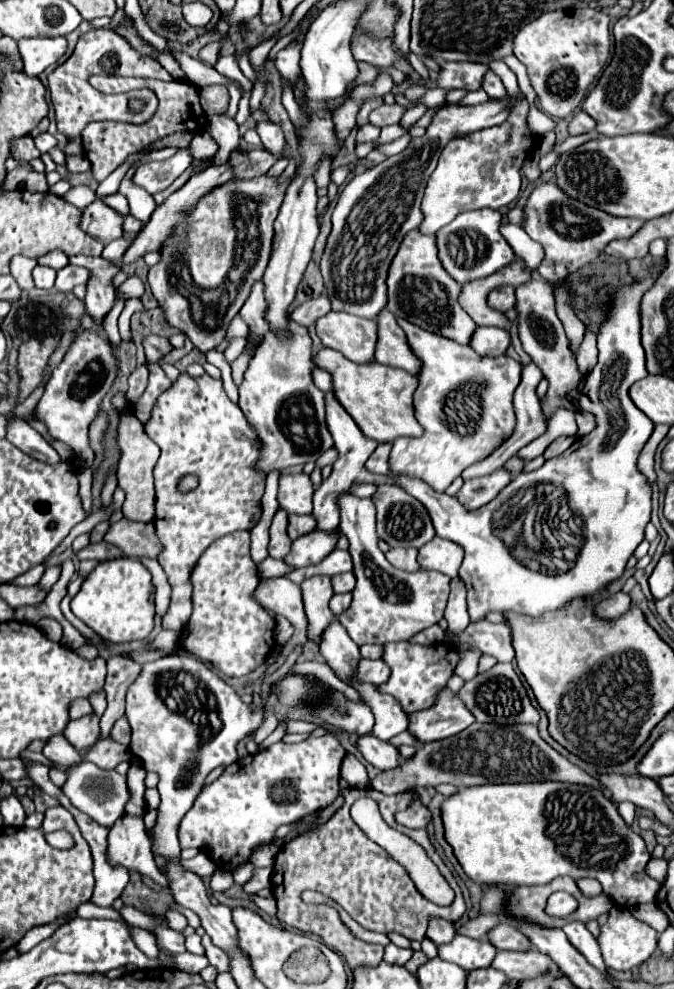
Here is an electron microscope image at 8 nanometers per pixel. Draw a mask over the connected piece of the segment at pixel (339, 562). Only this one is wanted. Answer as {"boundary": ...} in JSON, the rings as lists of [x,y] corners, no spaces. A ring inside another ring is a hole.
{"boundary":[[[335,549],[333,553],[329,553],[321,563],[317,565],[309,565],[309,567],[303,567],[303,569],[295,569],[289,579],[293,579],[297,585],[303,583],[303,579],[309,579],[309,577],[315,577],[315,575],[337,575],[337,573],[347,573],[353,569],[353,563],[351,563],[351,555],[347,551],[341,551],[341,549]]]}

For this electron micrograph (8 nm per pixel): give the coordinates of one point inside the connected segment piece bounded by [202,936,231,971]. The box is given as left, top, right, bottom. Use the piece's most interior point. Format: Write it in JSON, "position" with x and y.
{"position":[221,959]}

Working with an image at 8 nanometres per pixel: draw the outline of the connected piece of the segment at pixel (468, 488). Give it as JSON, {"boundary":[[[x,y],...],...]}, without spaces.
{"boundary":[[[501,467],[489,475],[483,475],[483,477],[467,479],[463,483],[463,487],[459,489],[457,499],[467,509],[479,509],[479,507],[487,505],[491,499],[495,499],[499,495],[499,491],[511,483],[511,479],[513,479],[513,475],[505,467]]]}

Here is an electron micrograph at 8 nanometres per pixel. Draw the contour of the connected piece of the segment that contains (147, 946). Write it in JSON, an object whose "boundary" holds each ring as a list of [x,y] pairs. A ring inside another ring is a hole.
{"boundary":[[[129,927],[129,929],[131,929],[131,937],[133,937],[135,945],[137,945],[147,957],[157,957],[157,955],[159,955],[155,937],[153,937],[149,931],[139,929],[139,927]]]}

